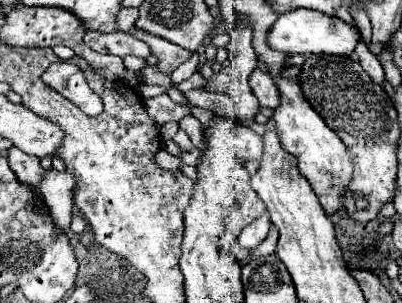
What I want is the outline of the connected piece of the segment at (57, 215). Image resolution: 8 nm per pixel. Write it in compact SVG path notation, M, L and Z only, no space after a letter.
M48 170L46 180L42 180L42 188L46 188L46 204L50 204L50 216L60 234L70 236L70 218L74 208L74 190L76 180L68 172Z

